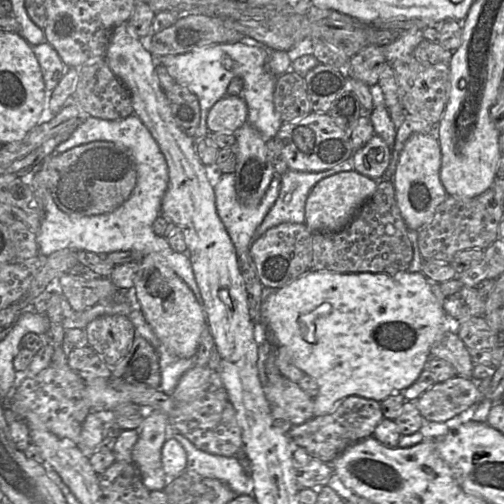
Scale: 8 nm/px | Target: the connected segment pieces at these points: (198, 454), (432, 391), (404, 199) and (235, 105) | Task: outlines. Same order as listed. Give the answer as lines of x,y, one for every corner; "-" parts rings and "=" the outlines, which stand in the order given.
167,419
166,440
168,439
177,440
184,448
187,455
185,472
218,479
227,484
236,495
250,495
253,480
247,476
235,456
215,455
198,449
187,438
169,427
=
456,375
443,382
434,383
416,401
411,401
419,409
422,417
429,421
445,422
476,405
481,400
476,382
471,378
=
413,134
404,144
397,162
393,185
395,198
408,229
418,230
433,217
448,194
440,180
441,148
431,134
=
225,96
217,101
207,116
207,126
212,133
234,133
248,119
248,107
240,96

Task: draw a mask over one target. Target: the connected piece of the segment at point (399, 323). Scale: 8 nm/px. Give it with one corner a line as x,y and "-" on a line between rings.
310,270
284,287
263,287
260,319
255,322
255,339
259,345
265,341
269,341
274,348
286,347
291,352
296,365
305,374
316,380
319,386
319,392
314,399
314,416
320,416
331,413
339,402
348,396
360,396
381,402
393,393
402,393
404,389
415,382
424,369
433,344
441,338
445,331
452,331
457,334
458,325
459,322
456,319
447,317
439,300
432,291
432,282
421,271
336,273
327,270

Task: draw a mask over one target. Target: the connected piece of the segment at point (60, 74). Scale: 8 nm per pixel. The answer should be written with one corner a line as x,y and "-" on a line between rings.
47,41
33,46
33,52
40,65
45,83
44,107
46,109
52,92
65,75
66,65
57,51

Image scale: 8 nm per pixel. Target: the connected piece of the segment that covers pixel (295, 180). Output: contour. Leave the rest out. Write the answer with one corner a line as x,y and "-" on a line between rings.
352,155
343,163
321,172
288,170
280,177
279,196
257,228
252,242
268,229
281,223
305,223
305,204
312,188
323,178
339,172
354,170

